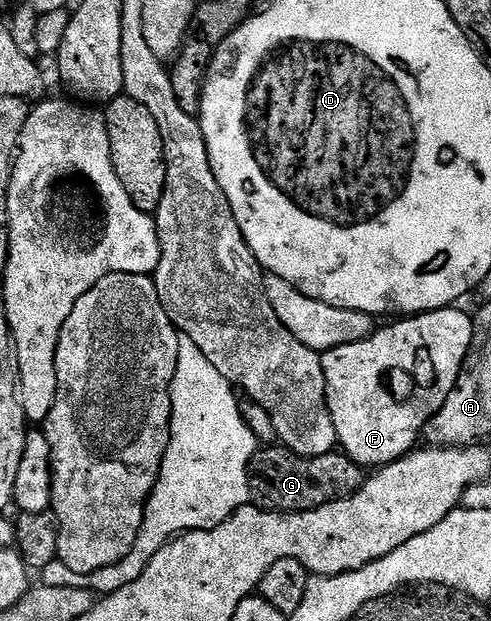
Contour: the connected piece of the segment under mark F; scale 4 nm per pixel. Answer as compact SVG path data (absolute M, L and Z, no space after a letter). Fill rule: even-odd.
M462 308L428 310L424 314L406 316L391 321L394 323L383 330L382 327L375 329L374 334L364 340L340 344L322 354L328 412L332 412L332 424L336 424L338 446L357 466L381 468L406 457L419 445L432 416L444 408L444 400L448 400L448 392L458 383L474 339L473 317L458 309Z

